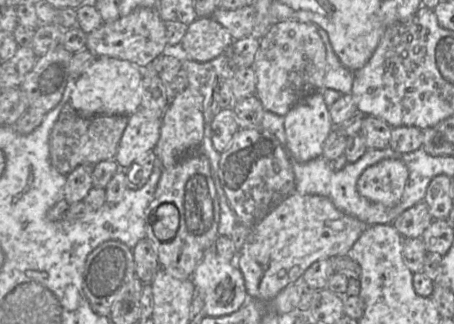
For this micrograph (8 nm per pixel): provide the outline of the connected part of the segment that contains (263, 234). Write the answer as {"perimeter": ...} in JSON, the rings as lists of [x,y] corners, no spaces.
{"perimeter":[[[298,193],[289,196],[250,230],[242,250],[236,253],[235,262],[243,274],[249,299],[269,305],[286,286],[301,282],[302,275],[313,263],[349,254],[353,244],[367,226],[357,218],[338,210],[327,197]]]}

